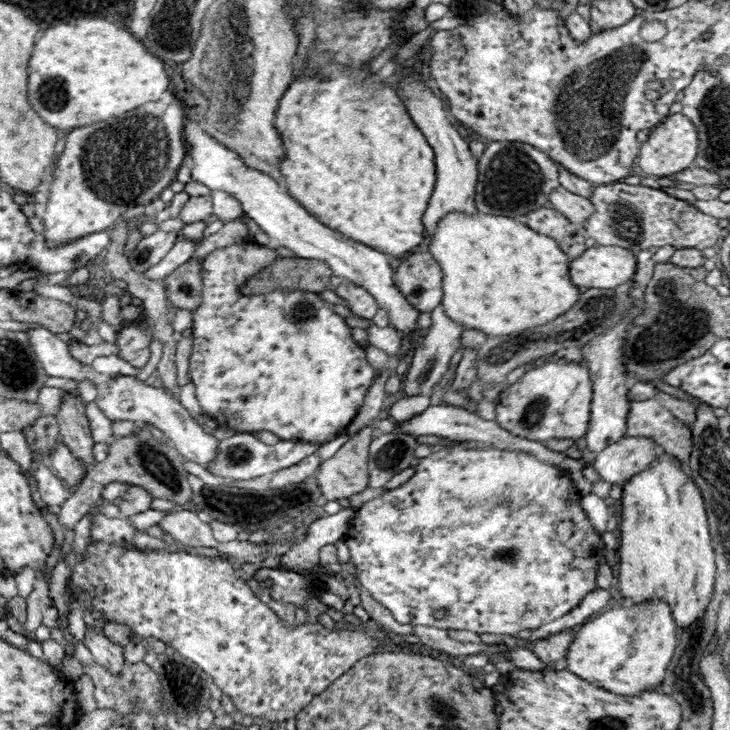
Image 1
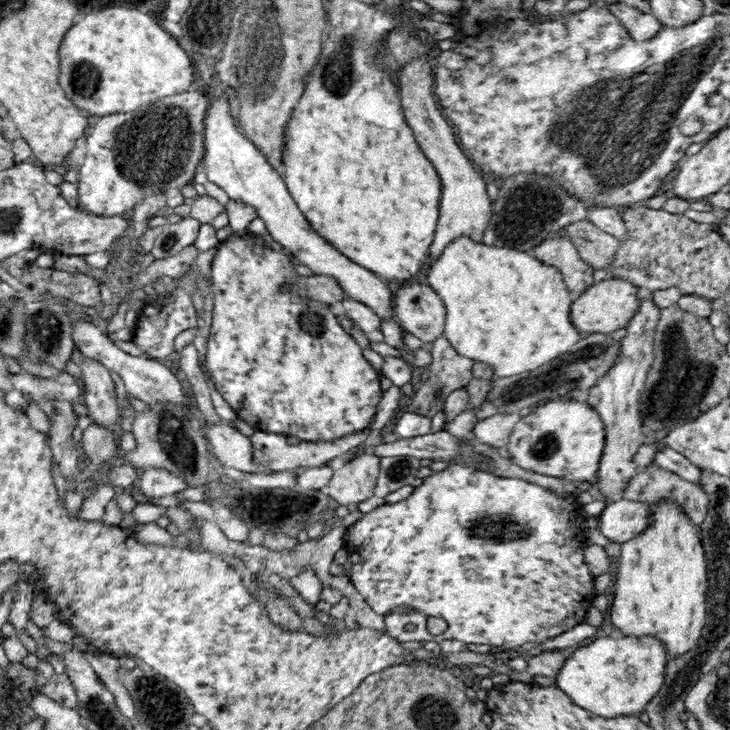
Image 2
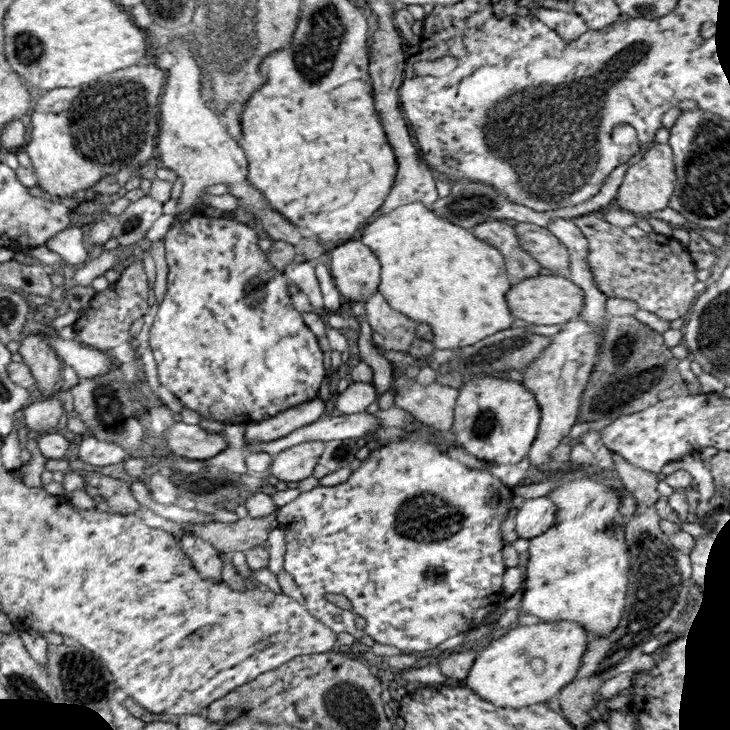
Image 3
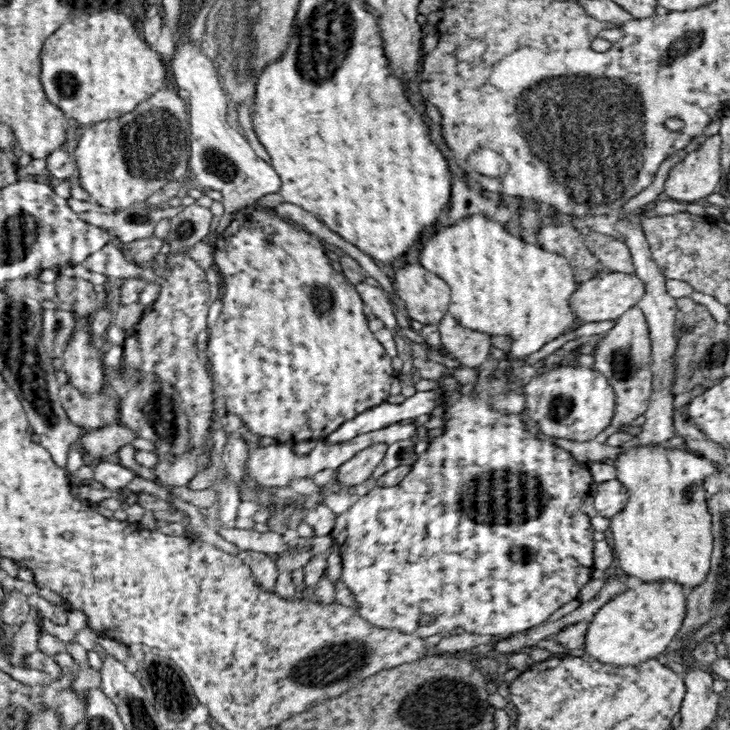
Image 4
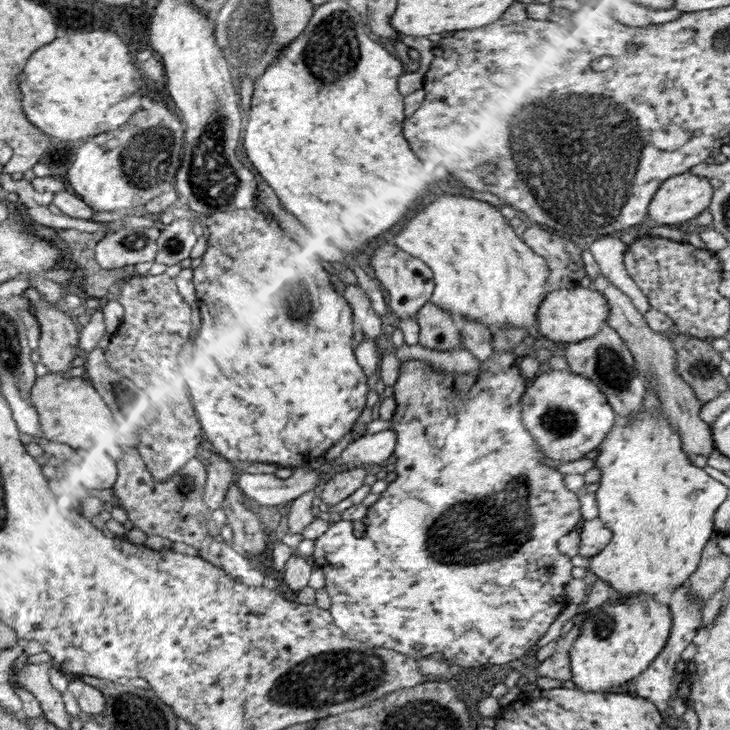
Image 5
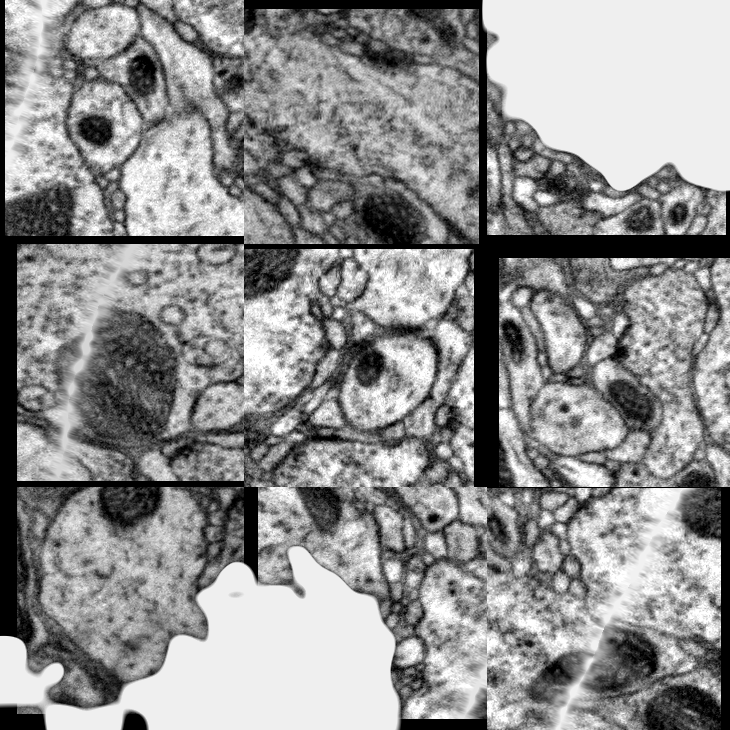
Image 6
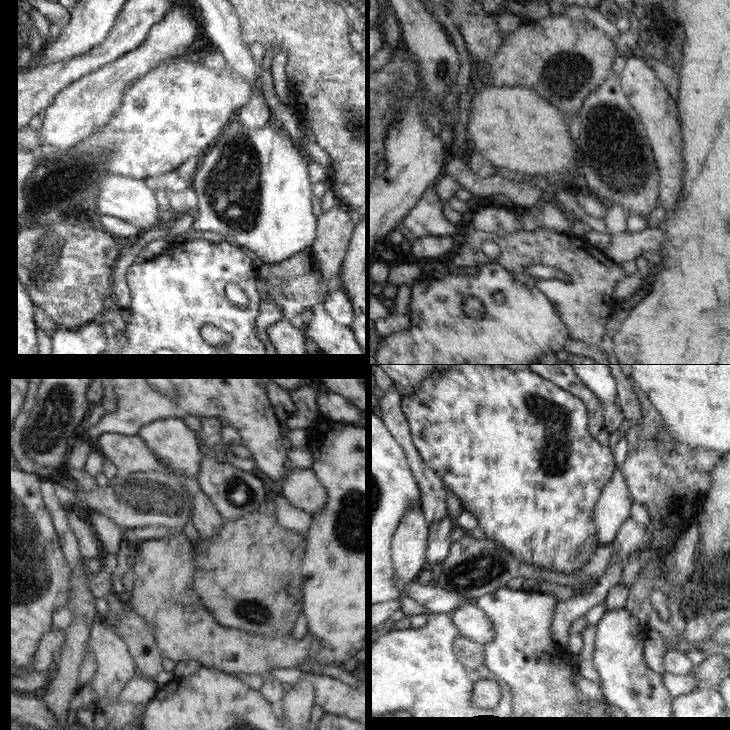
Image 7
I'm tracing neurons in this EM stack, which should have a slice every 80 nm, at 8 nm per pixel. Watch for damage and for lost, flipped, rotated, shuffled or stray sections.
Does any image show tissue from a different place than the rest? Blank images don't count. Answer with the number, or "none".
7

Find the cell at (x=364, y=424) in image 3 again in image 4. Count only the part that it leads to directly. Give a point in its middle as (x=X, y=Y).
(x=274, y=466)

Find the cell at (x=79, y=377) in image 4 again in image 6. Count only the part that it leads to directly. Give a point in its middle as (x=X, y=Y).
(x=565, y=334)

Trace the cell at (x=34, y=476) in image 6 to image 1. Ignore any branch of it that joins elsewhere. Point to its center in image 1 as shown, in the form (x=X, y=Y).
(x=511, y=281)

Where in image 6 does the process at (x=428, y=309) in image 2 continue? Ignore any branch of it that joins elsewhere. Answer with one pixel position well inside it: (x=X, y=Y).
(x=435, y=505)

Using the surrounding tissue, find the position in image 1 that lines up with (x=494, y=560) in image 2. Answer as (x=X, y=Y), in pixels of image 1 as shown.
(x=493, y=536)

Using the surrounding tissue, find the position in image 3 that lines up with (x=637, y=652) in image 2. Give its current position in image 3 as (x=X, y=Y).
(x=546, y=645)

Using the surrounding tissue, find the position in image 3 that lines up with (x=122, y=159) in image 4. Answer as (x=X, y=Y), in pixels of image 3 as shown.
(x=77, y=130)

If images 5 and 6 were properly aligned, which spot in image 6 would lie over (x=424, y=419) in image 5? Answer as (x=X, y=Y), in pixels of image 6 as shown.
(x=458, y=626)

